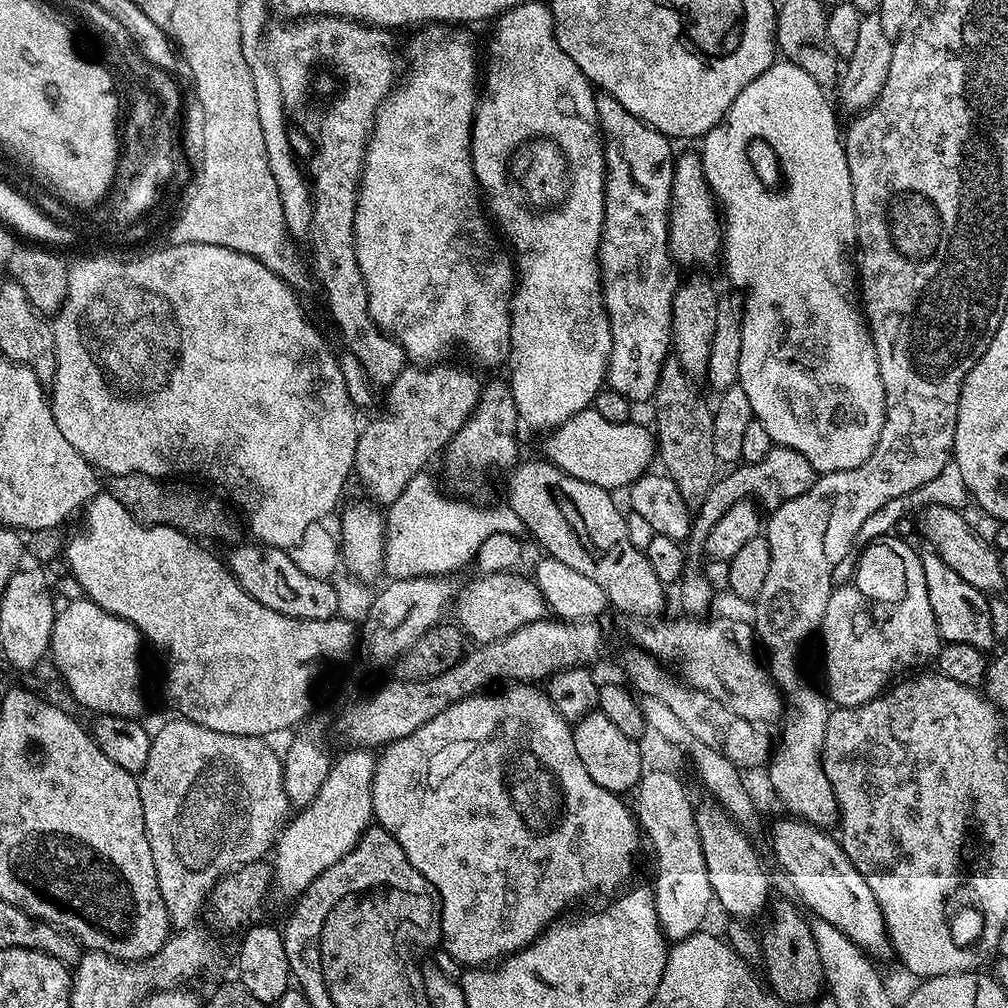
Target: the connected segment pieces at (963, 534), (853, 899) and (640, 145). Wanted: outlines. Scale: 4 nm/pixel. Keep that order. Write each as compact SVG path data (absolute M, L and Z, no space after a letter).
M932 504L920 516L920 532L928 539L928 544L932 547L929 549L938 558L942 558L942 562L946 562L946 566L950 566L950 570L954 570L958 578L970 582L970 586L985 594L1000 594L1005 591L1003 588L1006 577L1002 574L1000 565L1001 553L989 541L988 545L964 521L962 513L955 512L944 504Z
M784 819L788 820L780 820L772 828L772 852L776 855L777 862L780 863L777 864L779 871L790 874L790 879L794 881L794 890L799 903L805 909L808 907L812 916L821 916L823 920L830 922L830 926L842 930L842 934L846 934L846 938L853 940L869 957L889 955L888 931L884 925L882 910L874 898L874 892L870 890L870 886L866 886L866 878L858 874L858 870L844 853L839 839L825 829L815 828L814 825L806 823L805 820Z
M600 92L596 97L596 113L600 123L600 138L604 141L604 225L600 235L600 290L604 293L604 306L608 310L608 321L612 327L612 345L610 346L610 358L608 359L607 387L612 388L618 394L622 394L627 400L639 402L639 400L651 401L658 386L659 372L663 364L669 359L672 347L672 295L676 292L678 283L677 269L674 267L672 253L668 250L666 239L666 213L670 207L672 195L672 170L674 167L673 141L664 136L656 128L652 128L646 122L634 118L618 98L610 98L610 94Z

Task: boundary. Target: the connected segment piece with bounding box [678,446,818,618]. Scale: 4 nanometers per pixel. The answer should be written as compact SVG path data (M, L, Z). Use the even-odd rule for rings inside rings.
M774 446L770 450L770 454L766 454L766 458L762 458L762 462L741 463L725 472L710 486L710 492L706 495L700 508L695 509L692 518L692 532L686 541L684 575L678 581L678 589L680 588L680 608L684 611L681 613L688 618L703 617L708 603L714 599L712 587L706 582L702 567L702 561L706 556L704 543L710 530L714 530L714 522L718 522L718 518L722 518L722 514L726 514L726 510L740 500L751 498L758 502L759 507L764 510L782 506L782 502L790 502L790 498L798 498L798 494L806 494L806 490L810 490L810 486L814 486L818 475L816 468L810 466L810 462L806 462L806 458L802 458L802 454L798 454L798 450L779 446Z

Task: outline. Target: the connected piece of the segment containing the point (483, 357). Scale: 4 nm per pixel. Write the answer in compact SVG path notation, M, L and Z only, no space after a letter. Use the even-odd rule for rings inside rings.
M429 24L417 31L420 33L408 44L408 69L405 72L403 69L398 86L393 87L376 112L376 121L364 155L364 169L360 175L360 189L354 210L356 253L366 286L370 316L382 331L391 334L404 347L409 361L420 366L431 366L443 361L447 357L444 355L455 346L457 340L478 363L503 365L507 361L510 350L510 322L512 321L510 297L514 291L514 260L509 249L502 243L497 229L490 223L480 185L476 182L472 165L472 120L476 116L478 103L476 48L466 33L455 32L454 29L455 27L452 26Z

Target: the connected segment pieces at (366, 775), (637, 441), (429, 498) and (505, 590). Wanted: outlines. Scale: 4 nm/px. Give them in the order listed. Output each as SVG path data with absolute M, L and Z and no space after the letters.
M367 748L344 750L340 757L338 755L335 757L332 767L328 769L326 782L322 782L322 790L318 790L314 802L299 809L285 823L274 845L276 860L271 861L274 888L277 893L280 891L284 896L299 897L300 893L305 892L310 886L310 882L314 882L314 878L318 878L323 872L330 870L330 866L334 866L334 862L338 862L343 856L350 854L350 850L354 850L354 846L374 820L372 815L372 779L376 761L377 757Z
M589 406L547 433L548 441L544 444L543 455L549 464L582 482L609 490L627 489L628 485L651 469L648 467L657 455L653 433L636 423L606 422L595 407Z
M428 472L415 475L406 484L398 498L385 511L385 538L384 538L384 572L392 580L414 579L416 577L452 576L452 573L469 566L475 561L476 554L484 540L494 534L507 533L519 537L525 533L524 523L518 514L507 504L500 502L490 508L476 506L466 498L457 498L440 492L437 484Z
M509 570L477 575L477 580L455 597L454 620L469 641L476 640L472 642L477 645L489 644L506 638L506 634L512 634L530 622L545 619L546 605L535 581L515 574L515 571Z

